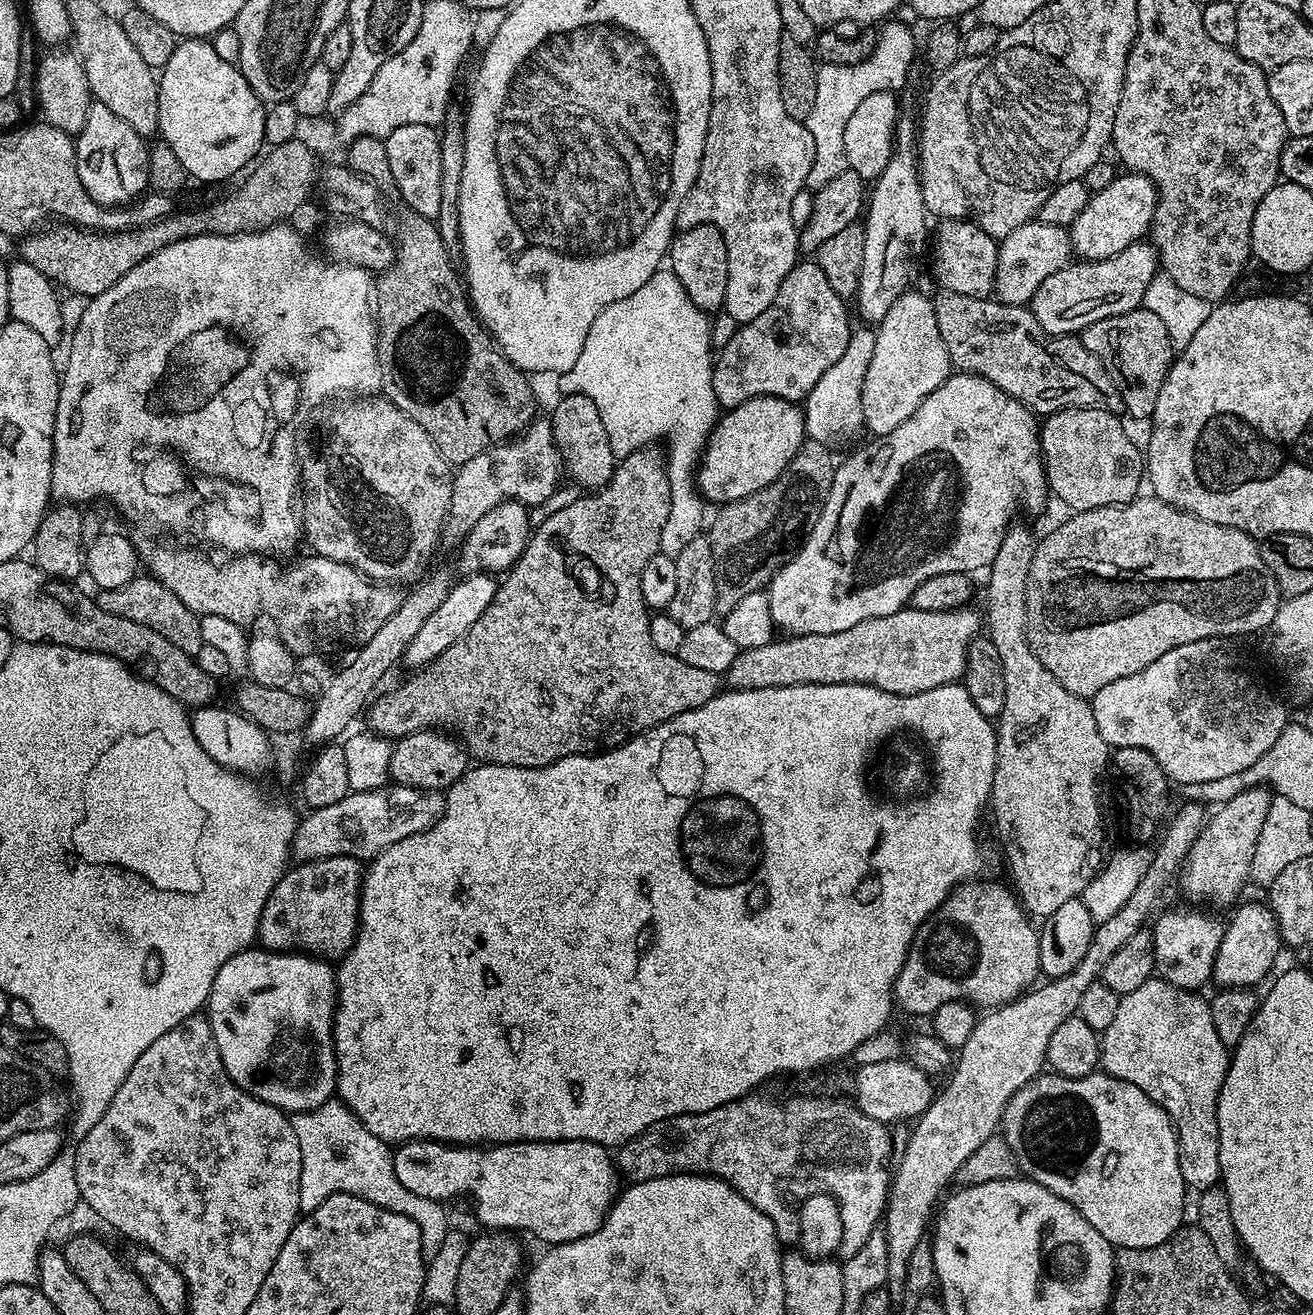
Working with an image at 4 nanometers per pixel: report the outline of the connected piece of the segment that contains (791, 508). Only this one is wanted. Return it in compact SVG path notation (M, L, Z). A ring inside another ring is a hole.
M805 439L804 445L798 450L798 454L794 454L794 458L790 458L790 462L786 466L786 470L778 478L774 478L774 482L770 482L762 490L758 490L754 494L750 494L746 498L741 500L735 500L729 504L723 505L719 509L720 512L716 517L711 517L710 528L712 524L712 532L707 533L708 541L710 542L710 550L714 554L716 559L716 611L720 614L725 614L732 607L736 606L742 598L746 597L746 594L753 594L753 592L763 589L767 585L768 581L775 576L777 570L782 567L782 565L787 561L791 560L796 554L796 549L800 547L805 536L808 535L808 532L814 526L814 522L818 522L818 514L822 514L822 506L826 502L826 498L830 494L830 486L834 482L834 474L838 467L837 457L832 457L834 454L833 449L826 445L822 445L821 442L816 442L812 439Z

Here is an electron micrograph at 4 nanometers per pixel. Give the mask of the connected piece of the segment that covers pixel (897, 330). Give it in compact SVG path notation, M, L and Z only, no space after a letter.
M916 291L903 292L875 329L874 354L862 382L861 414L864 428L876 438L898 430L898 426L918 410L920 403L948 380L954 368L946 342L942 342L942 334L938 334L936 305Z

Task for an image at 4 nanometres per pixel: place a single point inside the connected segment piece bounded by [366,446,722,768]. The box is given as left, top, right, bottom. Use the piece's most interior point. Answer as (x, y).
(560, 664)

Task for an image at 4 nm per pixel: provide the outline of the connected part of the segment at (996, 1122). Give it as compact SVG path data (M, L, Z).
M1184 802L1184 805L1177 810L1176 817L1169 822L1168 829L1165 830L1164 837L1161 838L1156 852L1154 848L1151 853L1146 874L1142 874L1142 882L1138 882L1134 894L1130 894L1126 906L1122 906L1122 910L1118 910L1118 914L1097 923L1090 942L1090 950L1086 950L1086 955L1082 957L1082 962L1078 962L1076 969L1070 974L1057 976L1044 982L1048 984L1042 985L1043 983L1041 983L1039 986L1033 987L1023 996L1019 996L1017 1000L1011 1000L1009 1004L1001 1004L999 1008L985 1011L977 1019L974 1030L970 1030L970 1038L966 1038L964 1045L958 1049L954 1067L947 1077L947 1079L949 1078L948 1085L941 1092L939 1089L938 1095L933 1099L930 1107L921 1116L916 1117L911 1125L911 1128L913 1127L912 1133L909 1134L908 1142L904 1146L904 1153L900 1156L900 1165L897 1168L895 1165L894 1173L890 1178L888 1201L882 1215L882 1231L888 1243L888 1283L886 1287L893 1297L900 1298L900 1295L905 1295L904 1284L910 1254L913 1253L914 1246L917 1246L929 1231L934 1220L934 1213L937 1211L942 1197L949 1191L950 1185L956 1179L958 1166L962 1166L962 1162L966 1162L966 1158L970 1158L970 1154L974 1154L974 1150L978 1150L978 1146L982 1146L982 1142L986 1142L986 1138L997 1135L1006 1102L1010 1098L1014 1098L1014 1094L1018 1090L1022 1090L1022 1086L1026 1086L1026 1082L1041 1075L1048 1059L1046 1046L1050 1042L1050 1034L1054 1034L1054 1030L1058 1030L1058 1026L1062 1026L1062 1022L1066 1022L1066 1018L1077 1015L1078 1002L1082 1002L1082 994L1095 980L1101 979L1106 962L1110 962L1110 958L1114 958L1114 954L1153 919L1154 913L1161 907L1159 904L1160 899L1164 896L1164 891L1171 884L1173 887L1174 881L1179 877L1180 869L1184 867L1184 859L1188 857L1190 846L1194 846L1194 842L1200 831L1204 829L1205 823L1205 809L1195 802Z

